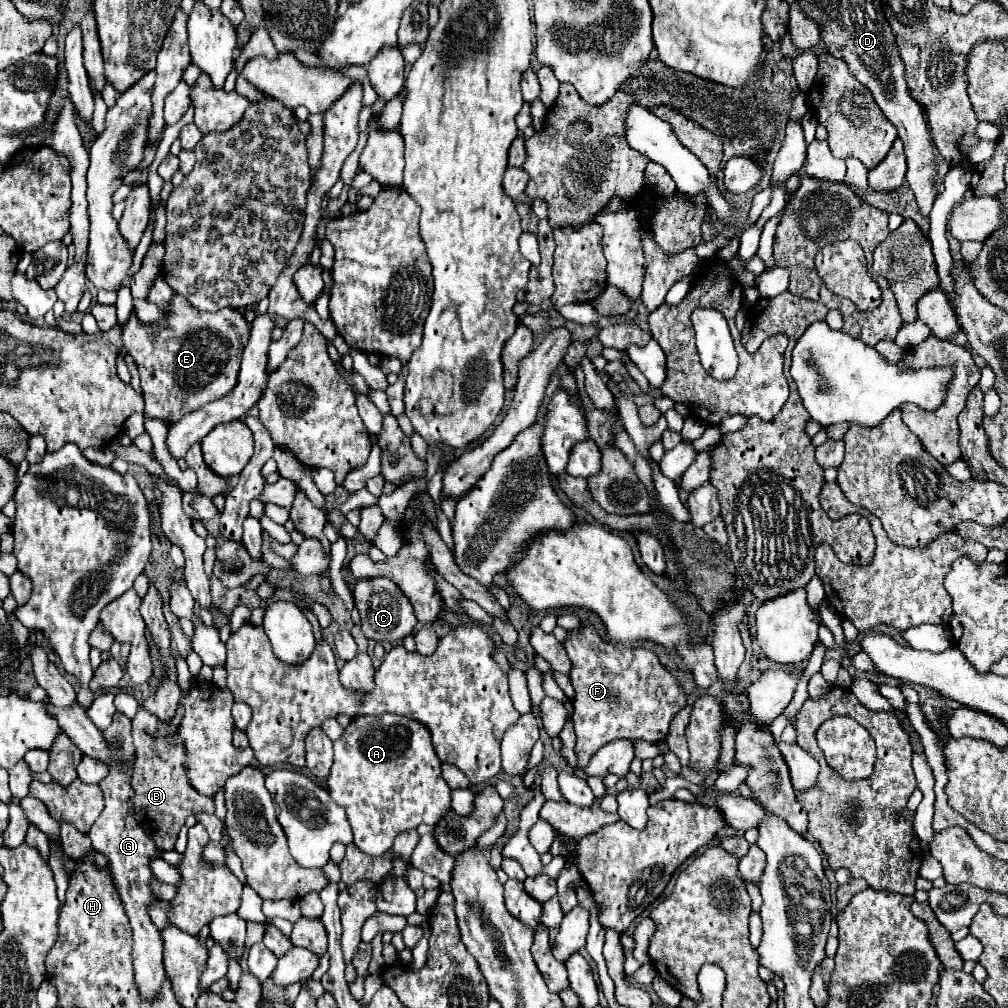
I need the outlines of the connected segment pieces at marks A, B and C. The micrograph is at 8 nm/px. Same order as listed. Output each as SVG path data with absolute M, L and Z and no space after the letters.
M396 714L358 716L334 742L334 764L326 780L336 804L346 810L354 844L368 856L382 856L394 838L418 824L438 824L450 810L450 788L440 776L440 760L430 732Z
M140 708L132 719L132 738L136 757L134 776L132 776L134 818L138 820L138 824L142 824L142 828L146 828L148 836L162 850L174 848L180 826L184 826L184 820L190 814L214 812L214 800L198 794L190 786L186 778L186 770L182 768L186 750L182 746L182 740L176 734L166 736L166 729L169 727L170 722L160 722L144 708Z
M370 578L370 580L358 580L354 590L356 608L360 612L362 632L368 640L374 640L378 644L394 644L404 640L408 634L412 634L416 626L414 608L408 602L408 598L398 590L396 584L392 584L388 578Z

